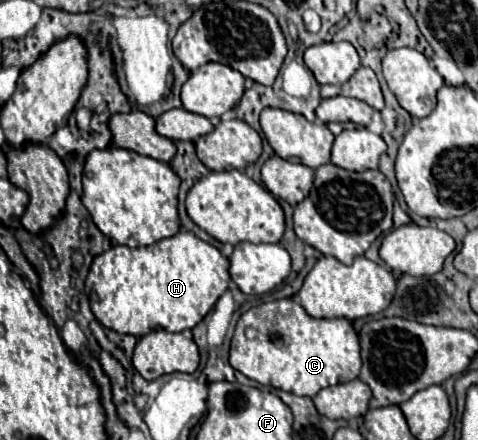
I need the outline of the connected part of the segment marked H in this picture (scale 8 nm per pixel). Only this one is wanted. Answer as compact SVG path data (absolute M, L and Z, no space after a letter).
M178 232L144 248L116 244L96 256L86 278L86 294L102 326L140 338L158 326L168 332L194 328L228 290L228 282L228 260L220 250L190 232Z

